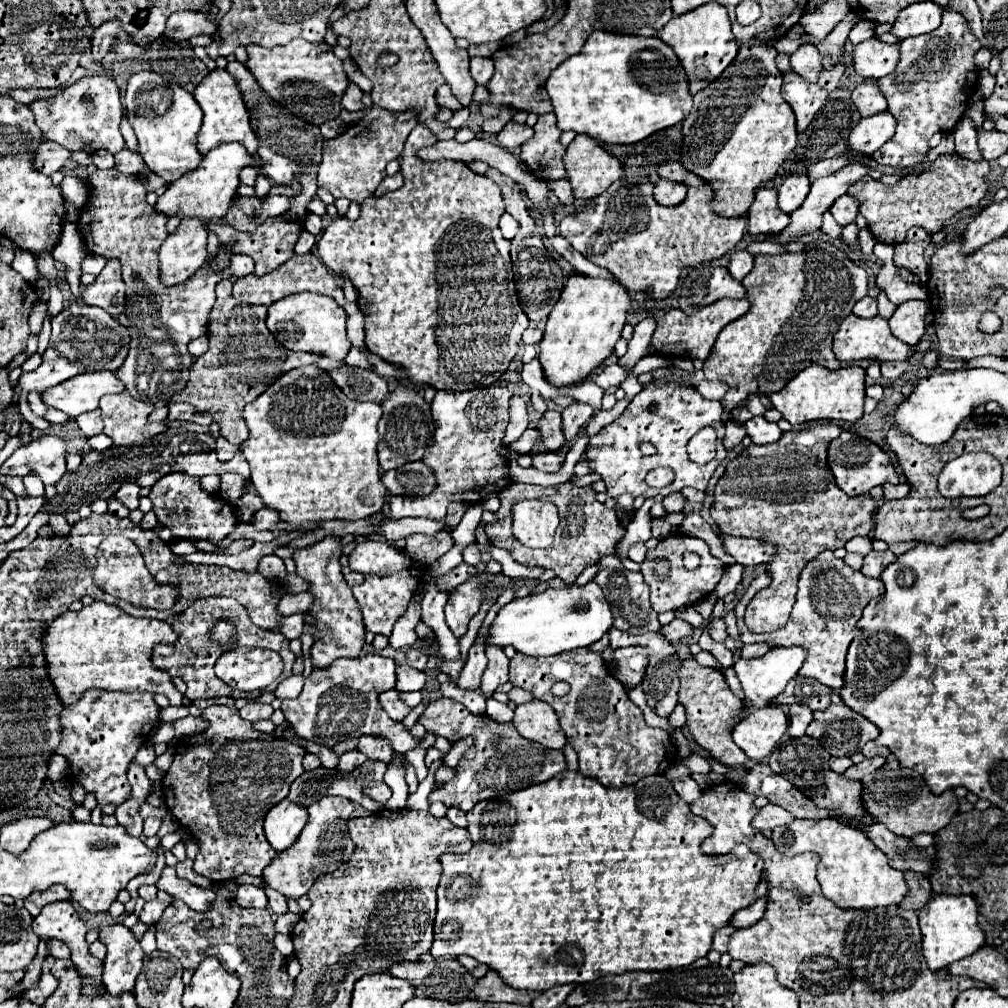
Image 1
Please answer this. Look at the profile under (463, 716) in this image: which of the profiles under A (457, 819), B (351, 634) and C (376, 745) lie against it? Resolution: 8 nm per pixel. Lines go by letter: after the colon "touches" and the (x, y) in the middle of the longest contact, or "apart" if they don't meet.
A: touches (458, 808)
B: apart
C: apart

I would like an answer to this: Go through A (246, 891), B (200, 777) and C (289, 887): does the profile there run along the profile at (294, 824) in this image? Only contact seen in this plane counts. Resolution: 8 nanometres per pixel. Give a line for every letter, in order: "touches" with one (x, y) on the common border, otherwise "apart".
A: apart
B: touches (263, 825)
C: touches (299, 834)

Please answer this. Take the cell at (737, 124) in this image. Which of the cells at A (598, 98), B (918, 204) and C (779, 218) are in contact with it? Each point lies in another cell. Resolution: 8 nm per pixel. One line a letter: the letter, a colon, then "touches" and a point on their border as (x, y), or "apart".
A: touches (690, 111)
B: apart
C: touches (753, 200)

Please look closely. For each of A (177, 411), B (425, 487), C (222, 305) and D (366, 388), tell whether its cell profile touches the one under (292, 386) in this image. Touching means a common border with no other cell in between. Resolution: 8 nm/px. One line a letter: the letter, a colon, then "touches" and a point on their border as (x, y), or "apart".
A: apart
B: touches (383, 484)
C: touches (261, 394)
D: touches (346, 395)

